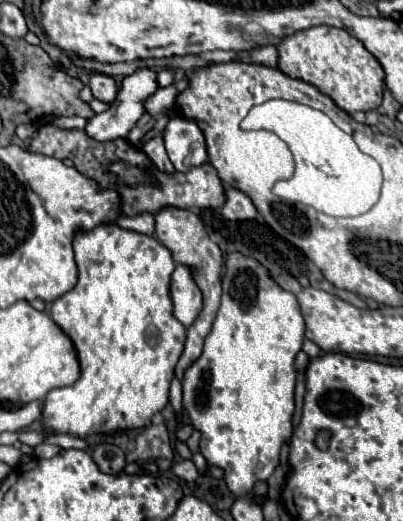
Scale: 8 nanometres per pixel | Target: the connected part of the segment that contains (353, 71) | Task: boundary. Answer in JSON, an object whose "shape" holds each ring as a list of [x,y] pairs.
{"shape":[[[313,26],[285,38],[277,46],[277,52],[277,68],[281,72],[315,86],[347,114],[369,112],[381,104],[385,72],[381,64],[373,58],[373,54],[369,54],[365,46],[361,46],[361,42],[345,30],[331,26]]]}

